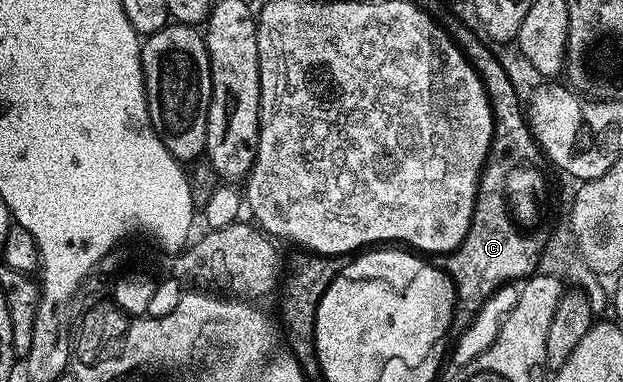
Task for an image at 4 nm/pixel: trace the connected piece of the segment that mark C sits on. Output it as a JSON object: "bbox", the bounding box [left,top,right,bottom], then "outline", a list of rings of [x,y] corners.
{"bbox":[441,30,545,334],"outline":[[[472,30],[454,31],[453,37],[483,81],[493,112],[493,140],[491,150],[487,153],[487,162],[483,165],[483,175],[479,177],[469,232],[459,249],[451,251],[441,262],[442,269],[450,274],[451,281],[455,283],[457,305],[455,314],[451,317],[451,330],[459,334],[470,328],[471,321],[478,316],[483,301],[490,294],[497,293],[506,282],[518,283],[536,273],[539,260],[545,253],[544,235],[522,234],[524,231],[512,214],[507,189],[507,177],[516,167],[526,167],[534,163],[535,157],[540,157],[539,143],[533,136],[528,115],[525,113],[524,99],[523,102],[519,99],[519,90],[515,87],[510,72],[503,67],[502,60],[490,50],[492,47]]]}

